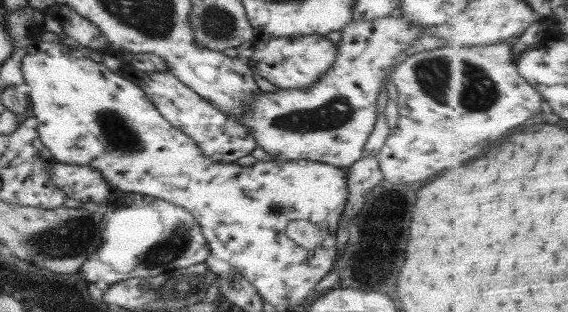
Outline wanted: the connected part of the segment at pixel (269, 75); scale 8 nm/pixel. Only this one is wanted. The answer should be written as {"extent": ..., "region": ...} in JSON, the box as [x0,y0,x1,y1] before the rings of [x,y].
{"extent":[246,35,337,90],"region":[[[291,35],[255,42],[253,55],[246,61],[252,71],[265,77],[277,88],[286,90],[307,90],[317,79],[327,74],[335,60],[337,44],[323,35]]]}

